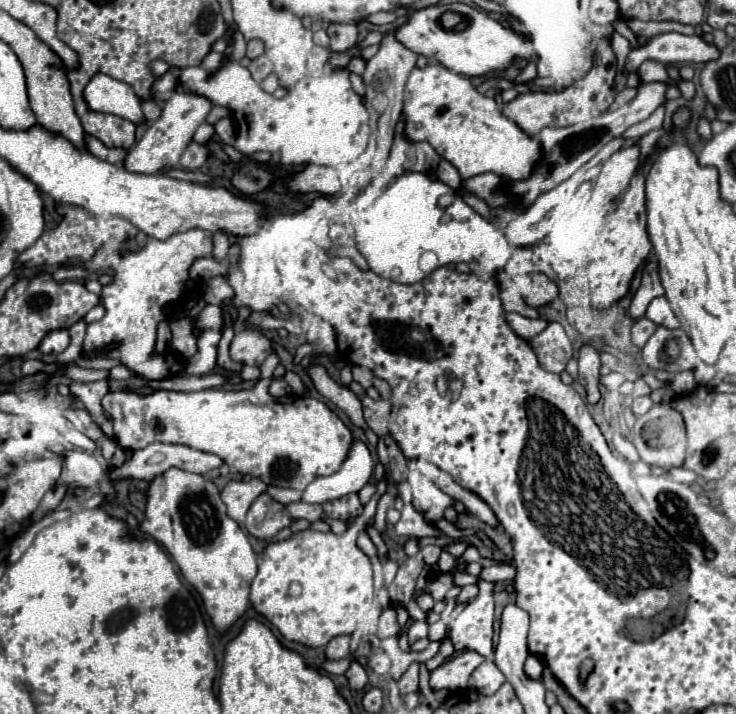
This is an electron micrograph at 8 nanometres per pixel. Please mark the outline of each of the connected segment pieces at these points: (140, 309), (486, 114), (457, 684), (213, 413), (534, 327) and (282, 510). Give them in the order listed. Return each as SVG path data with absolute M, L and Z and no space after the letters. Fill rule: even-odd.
M192 228L188 232L174 234L166 240L152 238L138 252L122 254L112 252L106 260L106 266L114 270L114 278L110 284L102 286L102 306L106 310L104 318L88 324L82 352L86 356L104 356L116 358L122 366L142 376L144 380L164 380L170 378L172 372L162 354L154 352L156 346L156 326L166 318L166 310L182 304L188 296L188 270L198 258L212 256L212 234L200 228ZM116 344L116 348L98 352Z
M438 62L410 72L404 90L402 116L404 136L410 142L426 140L440 156L458 168L462 180L484 172L494 172L500 178L510 180L526 180L542 156L540 142L526 136L508 120L494 98L480 94L468 78L450 72Z
M466 650L462 654L456 654L448 658L442 666L430 672L430 688L432 690L464 690L470 674L484 662L484 656L478 652Z
M272 352L260 366L260 380L250 390L156 390L144 396L118 390L102 398L102 408L112 416L114 436L122 448L140 450L152 442L184 444L224 458L232 474L248 474L260 478L264 484L304 490L314 478L334 474L340 468L350 450L352 434L348 426L316 398L270 396L270 372L276 366L278 356Z
M510 312L506 314L506 322L508 326L524 340L532 340L534 336L538 336L544 328L546 328L546 320L542 318L536 318L536 320L530 320L526 316L520 316L516 312Z
M260 494L246 514L244 528L258 540L270 540L282 528L288 528L292 524L292 520L296 520L296 518L304 518L312 524L324 516L322 506L310 506L304 502L304 506L300 510L298 508L300 504L302 502L284 506L284 504L276 502L274 498L270 498L268 494Z

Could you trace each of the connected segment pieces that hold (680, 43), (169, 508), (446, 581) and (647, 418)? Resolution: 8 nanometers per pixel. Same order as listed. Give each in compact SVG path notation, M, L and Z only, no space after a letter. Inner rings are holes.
M666 32L652 36L646 44L632 48L626 58L628 70L638 70L642 62L656 60L662 64L676 62L710 62L718 58L718 48L706 44L700 36L684 36L678 32Z
M170 468L164 474L156 476L148 484L148 494L146 494L146 516L140 528L154 536L174 558L178 564L180 572L184 578L200 592L206 612L212 618L212 624L216 630L226 630L236 622L248 608L248 596L250 596L250 584L256 576L256 554L252 550L252 544L248 536L242 532L242 528L226 514L226 506L220 498L218 486L208 480L202 474L192 474L184 472L178 468Z
M442 574L436 582L432 582L426 592L430 592L434 596L434 600L444 600L446 592L452 588L452 576L450 574Z
M654 404L644 416L636 420L634 426L634 446L640 452L640 458L646 464L660 466L664 470L670 470L674 466L682 466L684 454L686 454L686 428L682 414L668 404Z

